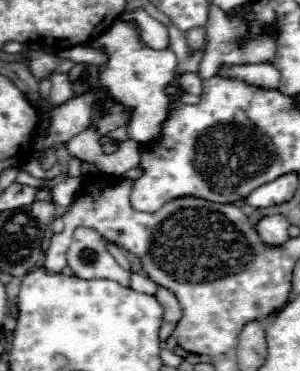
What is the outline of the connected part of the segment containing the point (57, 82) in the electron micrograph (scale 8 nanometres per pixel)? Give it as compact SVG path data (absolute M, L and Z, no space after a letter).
M52 73L50 81L52 81L50 103L64 103L64 99L70 99L74 95L70 79L66 73Z

